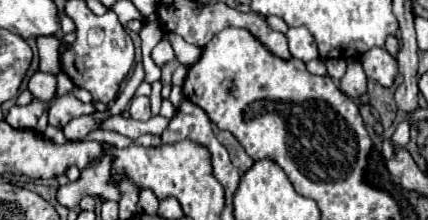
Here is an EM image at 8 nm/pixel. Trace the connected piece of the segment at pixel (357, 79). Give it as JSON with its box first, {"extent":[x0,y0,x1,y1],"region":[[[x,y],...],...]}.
{"extent":[339,59,367,99],"region":[[[353,59],[347,61],[347,73],[339,81],[339,89],[351,99],[357,99],[357,97],[365,95],[365,91],[367,91],[367,75],[365,75],[363,67],[359,63],[355,63]]]}

